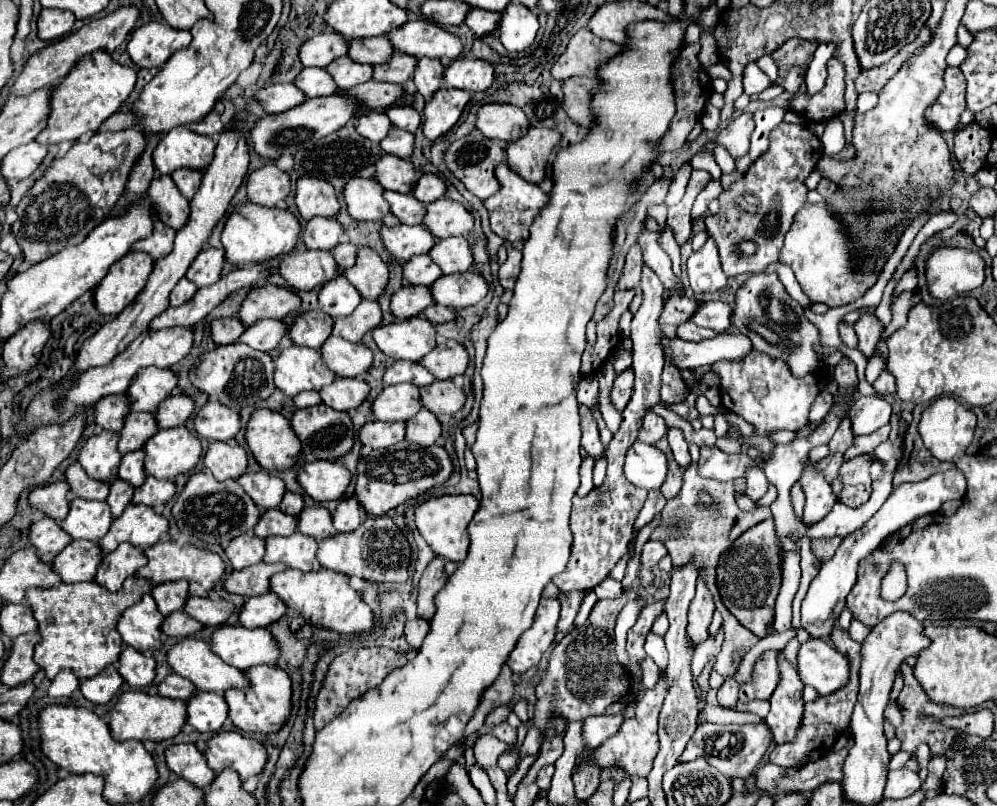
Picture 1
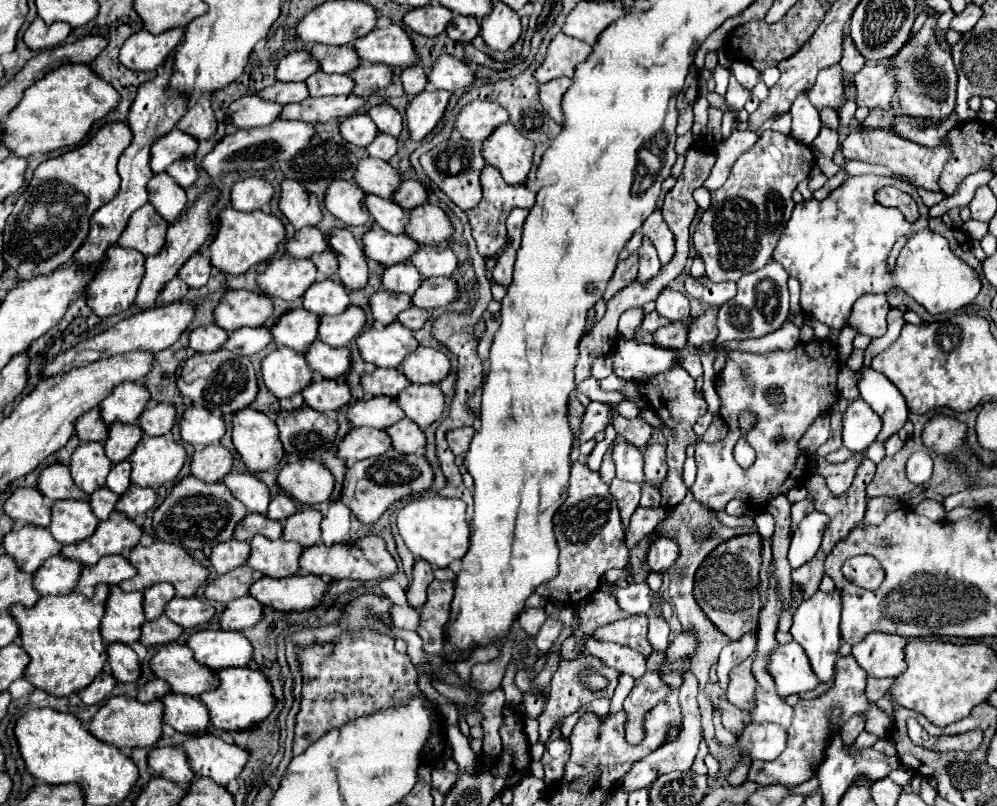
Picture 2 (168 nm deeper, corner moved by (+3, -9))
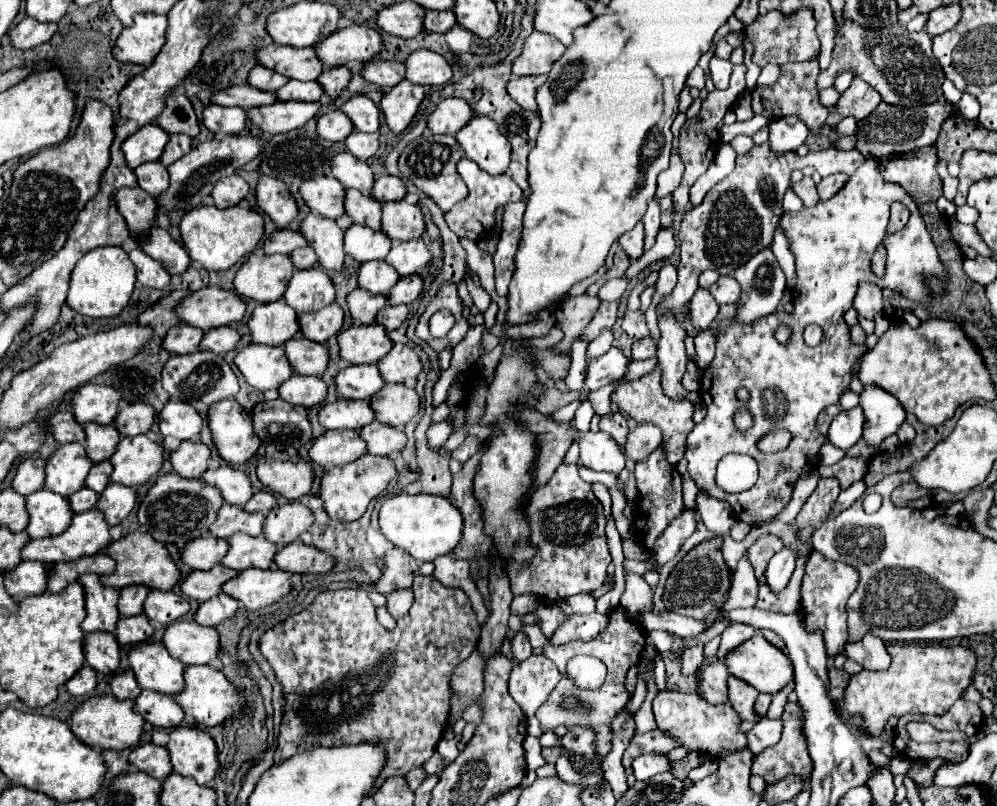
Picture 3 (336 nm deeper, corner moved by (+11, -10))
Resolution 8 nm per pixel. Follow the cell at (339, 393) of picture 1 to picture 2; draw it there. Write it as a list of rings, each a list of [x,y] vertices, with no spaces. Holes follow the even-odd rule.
[[[316,377],[314,383],[308,385],[308,389],[302,391],[306,405],[320,413],[334,415],[342,407],[346,407],[352,399],[350,387],[344,381],[330,381],[324,377]]]

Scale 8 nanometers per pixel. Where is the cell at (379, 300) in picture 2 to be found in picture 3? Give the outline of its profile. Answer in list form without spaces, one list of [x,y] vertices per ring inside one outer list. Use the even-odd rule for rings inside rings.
[[[362,288],[352,290],[346,296],[352,320],[356,324],[372,324],[376,318],[376,312],[386,306],[386,296],[384,294],[370,294],[364,292]]]

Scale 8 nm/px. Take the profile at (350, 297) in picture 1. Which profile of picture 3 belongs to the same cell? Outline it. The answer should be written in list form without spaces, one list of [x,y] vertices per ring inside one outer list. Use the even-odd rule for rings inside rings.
[[[318,266],[306,268],[306,270],[294,270],[284,292],[284,300],[298,314],[322,310],[324,306],[332,304],[334,298],[336,298],[336,292],[334,292],[332,280]]]

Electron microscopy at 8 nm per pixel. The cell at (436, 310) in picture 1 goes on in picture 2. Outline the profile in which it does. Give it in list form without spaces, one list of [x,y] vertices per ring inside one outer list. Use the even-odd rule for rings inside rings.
[[[410,307],[408,311],[402,311],[402,313],[398,315],[398,321],[400,321],[404,327],[412,329],[412,331],[422,329],[428,319],[430,319],[430,313],[428,313],[426,309],[416,309],[416,307]]]

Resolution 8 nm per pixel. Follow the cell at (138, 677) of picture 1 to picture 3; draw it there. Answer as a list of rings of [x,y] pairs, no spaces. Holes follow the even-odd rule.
[[[92,632],[84,636],[86,664],[102,674],[114,674],[120,666],[120,650],[112,632]]]

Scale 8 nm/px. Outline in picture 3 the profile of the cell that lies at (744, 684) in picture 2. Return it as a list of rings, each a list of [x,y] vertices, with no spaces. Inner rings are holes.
[[[714,660],[708,664],[702,664],[696,670],[696,692],[710,704],[722,704],[724,700],[728,700],[728,692],[724,688],[726,680],[728,680],[728,670],[724,668],[722,662]]]

